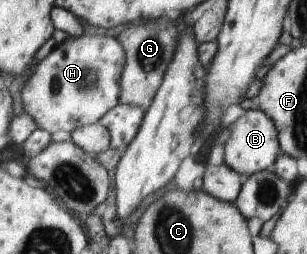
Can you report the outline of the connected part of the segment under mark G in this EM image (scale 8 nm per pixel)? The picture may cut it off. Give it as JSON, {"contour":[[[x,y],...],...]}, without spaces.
{"contour":[[[147,21],[141,25],[129,25],[123,33],[116,37],[126,51],[126,64],[120,79],[120,104],[142,107],[145,111],[152,107],[156,93],[164,84],[164,75],[174,56],[174,49],[178,42],[177,24],[167,21]]]}

